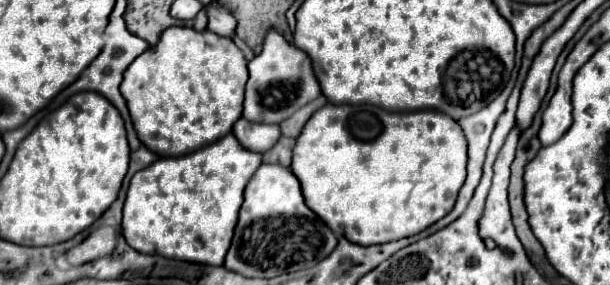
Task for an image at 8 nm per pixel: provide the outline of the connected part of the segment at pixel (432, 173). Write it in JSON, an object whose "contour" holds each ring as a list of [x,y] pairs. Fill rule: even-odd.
{"contour":[[[326,104],[320,110],[316,110],[306,126],[302,128],[300,136],[296,138],[296,146],[292,150],[292,164],[290,170],[292,174],[298,178],[300,188],[302,188],[302,196],[308,204],[308,208],[334,232],[344,236],[348,242],[360,244],[360,246],[372,246],[372,244],[384,244],[384,242],[394,242],[400,238],[408,238],[414,236],[418,232],[422,232],[424,228],[432,226],[434,222],[438,222],[440,218],[444,218],[458,196],[460,186],[464,184],[466,178],[466,142],[464,142],[464,134],[458,126],[456,120],[448,118],[442,112],[432,112],[432,110],[416,110],[416,112],[388,112],[384,108],[372,106],[372,104]]]}

